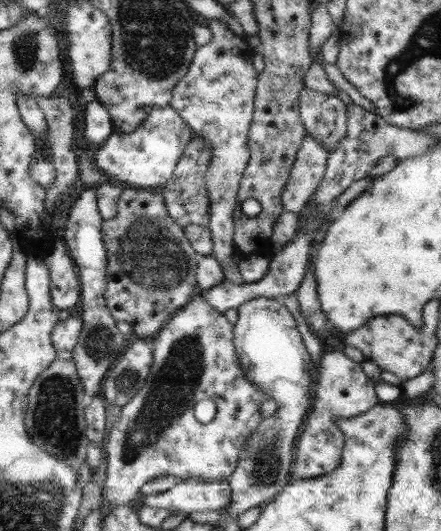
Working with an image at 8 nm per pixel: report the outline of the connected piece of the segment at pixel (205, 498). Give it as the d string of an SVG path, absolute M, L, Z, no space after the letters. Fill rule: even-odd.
M198 479L180 480L178 485L153 495L142 494L142 503L159 509L175 509L186 514L193 511L224 511L231 499L226 482L205 482Z

